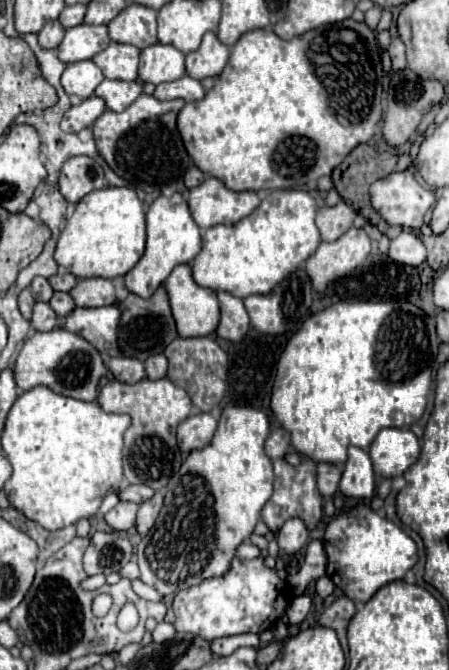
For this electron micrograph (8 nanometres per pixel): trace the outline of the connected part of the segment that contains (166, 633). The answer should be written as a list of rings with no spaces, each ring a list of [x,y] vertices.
[[[159,622],[156,628],[152,632],[153,642],[158,642],[158,644],[164,644],[168,640],[172,640],[176,634],[174,626],[168,622]]]

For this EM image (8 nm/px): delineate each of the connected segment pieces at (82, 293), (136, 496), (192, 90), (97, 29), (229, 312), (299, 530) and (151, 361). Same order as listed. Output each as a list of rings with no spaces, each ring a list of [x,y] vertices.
[[[86,278],[78,280],[78,284],[70,290],[76,306],[108,306],[116,302],[116,290],[112,280],[106,278]]]
[[[142,484],[128,486],[120,492],[120,500],[130,500],[130,502],[136,502],[136,504],[142,504],[144,500],[150,500],[152,496],[154,496],[154,490],[150,490],[150,486],[142,486]]]
[[[184,76],[180,80],[174,82],[166,82],[166,84],[158,84],[154,90],[154,98],[158,100],[174,100],[174,98],[182,98],[186,102],[192,100],[202,100],[204,98],[204,88],[198,80]]]
[[[80,24],[66,30],[64,40],[58,46],[58,58],[64,64],[88,60],[100,50],[104,50],[108,44],[110,44],[110,38],[108,38],[106,26]]]
[[[218,292],[218,302],[220,302],[220,326],[218,326],[218,336],[226,338],[230,342],[240,342],[248,328],[250,328],[250,318],[248,312],[242,304],[240,298],[234,298],[228,292]]]
[[[290,518],[284,522],[284,526],[278,532],[278,546],[288,554],[294,556],[300,552],[300,548],[308,542],[308,528],[302,522],[302,518]]]
[[[156,354],[154,358],[148,358],[144,364],[146,364],[146,376],[148,376],[148,380],[164,378],[166,372],[168,372],[168,358],[164,354]]]

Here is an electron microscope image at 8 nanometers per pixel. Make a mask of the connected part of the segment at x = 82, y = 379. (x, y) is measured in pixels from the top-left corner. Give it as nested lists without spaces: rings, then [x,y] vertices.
[[[54,328],[50,332],[34,332],[24,340],[24,346],[14,364],[14,378],[18,388],[32,390],[34,386],[48,386],[50,390],[92,402],[98,396],[98,382],[106,374],[106,366],[100,358],[100,352],[80,338],[62,328]]]

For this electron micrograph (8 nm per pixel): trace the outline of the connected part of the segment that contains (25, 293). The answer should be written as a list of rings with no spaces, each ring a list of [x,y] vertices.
[[[24,288],[24,290],[20,292],[20,296],[18,296],[18,304],[20,304],[20,312],[22,312],[22,316],[24,316],[24,318],[30,318],[30,314],[32,314],[32,306],[34,306],[34,298],[32,298],[32,294],[30,294],[30,288]]]

